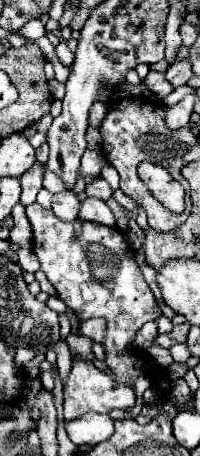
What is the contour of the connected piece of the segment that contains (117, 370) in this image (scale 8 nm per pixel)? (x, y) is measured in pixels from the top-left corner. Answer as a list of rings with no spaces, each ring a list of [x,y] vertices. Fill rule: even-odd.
[[[36,202],[26,206],[26,216],[34,232],[34,254],[38,256],[42,272],[48,276],[64,304],[72,308],[82,322],[88,318],[106,320],[106,336],[102,346],[106,352],[104,366],[110,370],[112,380],[134,386],[134,380],[144,376],[150,378],[154,390],[168,390],[166,370],[152,364],[146,356],[142,358],[142,354],[134,354],[136,332],[148,320],[156,320],[162,310],[134,262],[134,250],[126,242],[124,234],[114,226],[86,220],[58,222],[52,210],[44,210]]]

